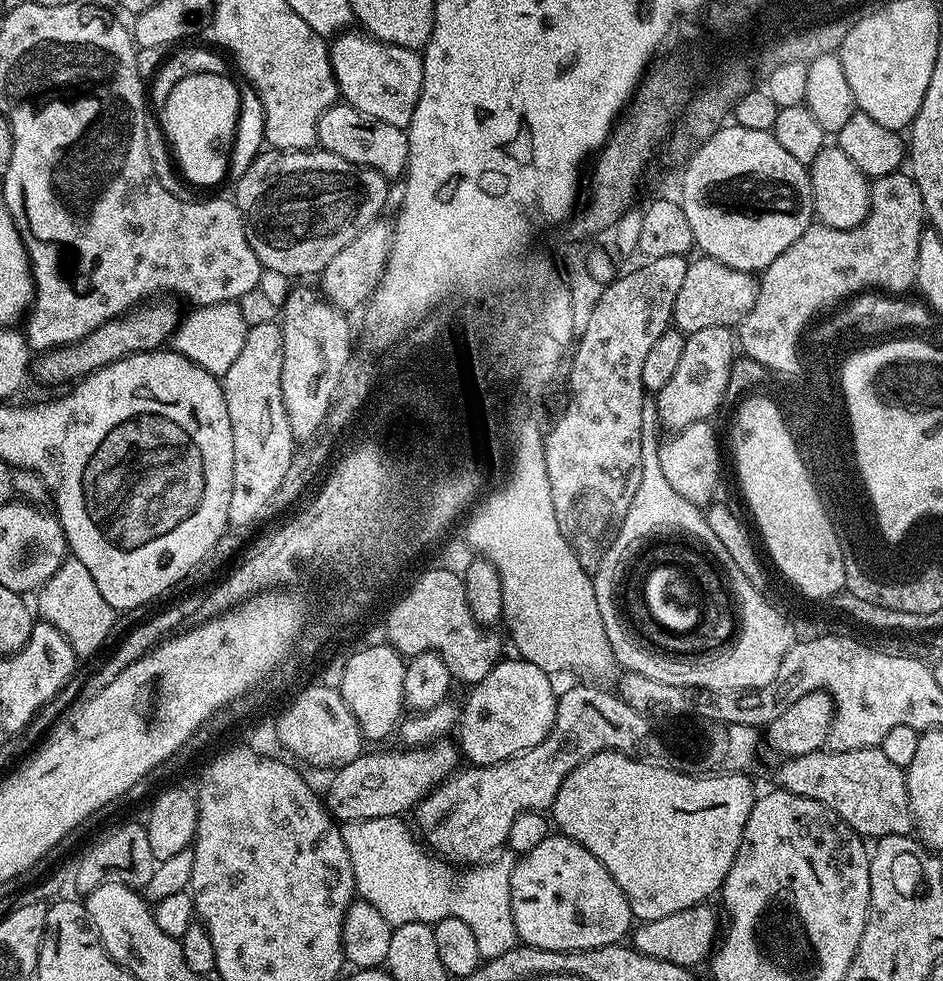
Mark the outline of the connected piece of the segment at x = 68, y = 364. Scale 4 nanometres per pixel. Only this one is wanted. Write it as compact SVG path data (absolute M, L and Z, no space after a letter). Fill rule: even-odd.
M172 298L149 299L116 320L98 326L98 330L86 334L86 338L82 338L77 344L67 344L65 348L51 348L48 352L39 353L34 360L34 376L36 372L37 378L44 384L67 385L124 356L132 356L135 352L155 352L163 349L171 341L173 332L182 321L182 311L180 312L175 302L177 303Z

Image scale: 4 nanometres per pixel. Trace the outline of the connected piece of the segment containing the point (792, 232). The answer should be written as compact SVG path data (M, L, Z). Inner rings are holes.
M723 126L716 134L683 165L684 177L679 177L681 200L679 204L684 207L686 214L686 222L690 222L690 230L692 231L692 239L697 249L701 248L703 255L710 260L716 260L720 264L730 266L734 270L742 270L743 272L751 272L759 274L770 266L770 262L774 262L774 258L778 258L778 254L782 254L782 250L786 250L786 246L791 244L800 237L807 228L811 228L814 223L814 209L812 207L812 187L808 181L808 168L798 162L798 158L792 157L786 149L778 146L775 136L771 132L763 132L762 130L746 130L739 126Z

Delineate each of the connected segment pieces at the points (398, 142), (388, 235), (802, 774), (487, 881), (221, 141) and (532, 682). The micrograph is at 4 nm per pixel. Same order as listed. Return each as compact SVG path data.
M337 102L326 110L319 122L316 138L321 149L346 158L351 164L361 164L364 168L378 170L386 178L400 178L408 167L408 134L390 122L381 122L362 114L349 104Z
M377 218L370 226L366 226L366 230L362 230L362 234L358 234L358 238L350 242L350 246L345 246L339 254L334 254L334 258L330 258L319 277L319 287L324 299L346 314L352 314L355 308L363 309L367 305L386 270L394 231L393 225L389 221L387 224L386 221L388 220Z
M879 746L862 750L846 750L845 752L821 750L785 759L781 764L784 765L777 770L776 780L780 783L777 785L783 791L814 798L814 802L822 802L822 806L834 810L838 814L838 818L845 820L858 835L865 838L913 835L914 825L906 790L905 769L894 766L894 762L889 762Z
M387 816L386 818L354 820L341 827L340 833L346 842L346 850L350 854L350 866L354 870L354 882L359 899L374 906L392 928L402 926L406 922L434 925L447 916L462 918L462 922L466 922L466 926L470 926L470 930L474 930L474 939L478 942L481 961L498 958L498 954L506 954L506 950L516 947L518 937L510 902L513 853L507 850L501 851L495 858L489 859L479 866L468 866L457 871L460 873L455 876L452 873L455 871L445 861L427 851L420 852L421 845L418 843L413 829L409 825L408 829L403 824L404 822L401 817Z
M190 74L190 78L182 78L182 82L170 90L170 98L159 105L164 136L172 143L172 152L185 178L192 184L216 184L228 172L228 155L232 152L232 143L236 140L236 123L240 120L240 92L230 77L228 74Z
M519 658L501 659L499 663L469 689L469 696L463 704L458 716L456 727L457 745L463 759L473 767L484 767L504 761L508 757L516 756L520 752L532 749L549 736L553 728L554 718L557 716L557 693L552 686L551 675L529 660Z

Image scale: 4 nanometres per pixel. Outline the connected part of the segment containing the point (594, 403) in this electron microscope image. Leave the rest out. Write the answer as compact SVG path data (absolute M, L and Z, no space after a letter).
M671 256L670 258L645 259L641 268L636 268L633 272L628 272L625 276L620 276L608 289L600 292L600 300L594 306L586 332L575 341L572 353L573 362L566 383L568 390L568 405L560 412L560 417L552 424L552 429L546 432L543 437L544 457L546 458L546 474L550 478L550 494L554 498L554 514L558 514L558 526L582 567L595 570L600 566L600 559L608 545L611 543L616 531L622 526L622 518L626 518L626 510L630 510L630 498L634 490L638 490L638 482L642 478L642 434L646 430L644 424L644 396L646 389L642 382L642 362L646 362L646 354L650 352L650 346L663 332L669 331L672 324L672 307L674 298L678 298L678 290L682 290L682 278L686 278L686 270L689 261L683 256Z

